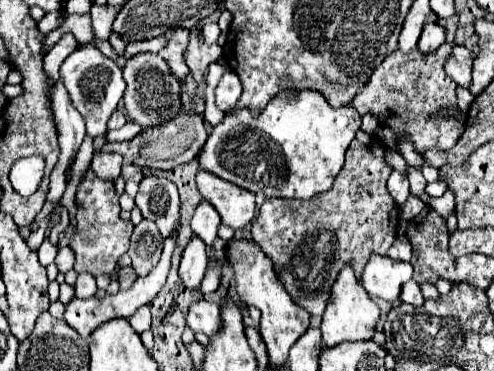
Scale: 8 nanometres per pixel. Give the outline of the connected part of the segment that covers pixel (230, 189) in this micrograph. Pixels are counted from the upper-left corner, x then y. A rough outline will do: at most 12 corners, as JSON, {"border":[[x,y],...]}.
{"border":[[198,170],[202,198],[222,224],[242,230],[256,214],[254,194]]}

